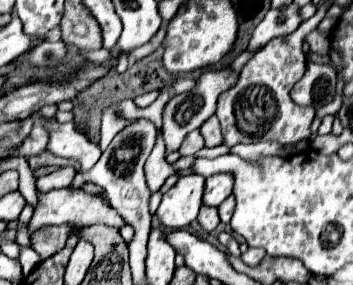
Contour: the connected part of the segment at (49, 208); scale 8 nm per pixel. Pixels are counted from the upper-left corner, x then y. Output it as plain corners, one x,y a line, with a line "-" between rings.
61,188
47,192
45,196
39,194
39,206
31,218
29,230
39,230
41,226
49,224
109,224
121,228
125,220
113,212
107,200
87,194
83,190

